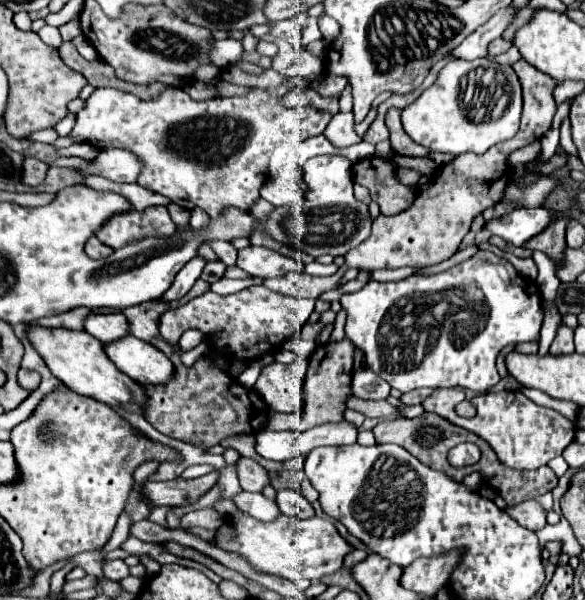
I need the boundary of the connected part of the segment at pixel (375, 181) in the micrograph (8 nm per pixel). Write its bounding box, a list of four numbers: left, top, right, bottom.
[351,154,417,216]

